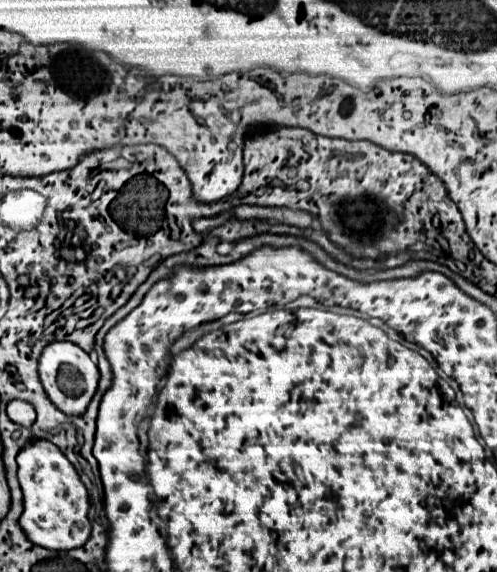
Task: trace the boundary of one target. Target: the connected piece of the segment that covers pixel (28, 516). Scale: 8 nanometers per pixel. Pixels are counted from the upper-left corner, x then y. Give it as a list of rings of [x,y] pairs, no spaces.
[[[35,441],[35,443],[31,443],[31,447],[27,445],[17,455],[17,463],[19,463],[19,481],[21,481],[21,489],[23,489],[23,497],[25,497],[23,499],[25,511],[21,515],[21,527],[27,533],[27,539],[39,547],[53,549],[53,551],[69,551],[69,549],[83,547],[91,535],[91,521],[87,517],[89,495],[87,495],[87,489],[81,483],[77,471],[69,463],[69,459],[53,443]]]

